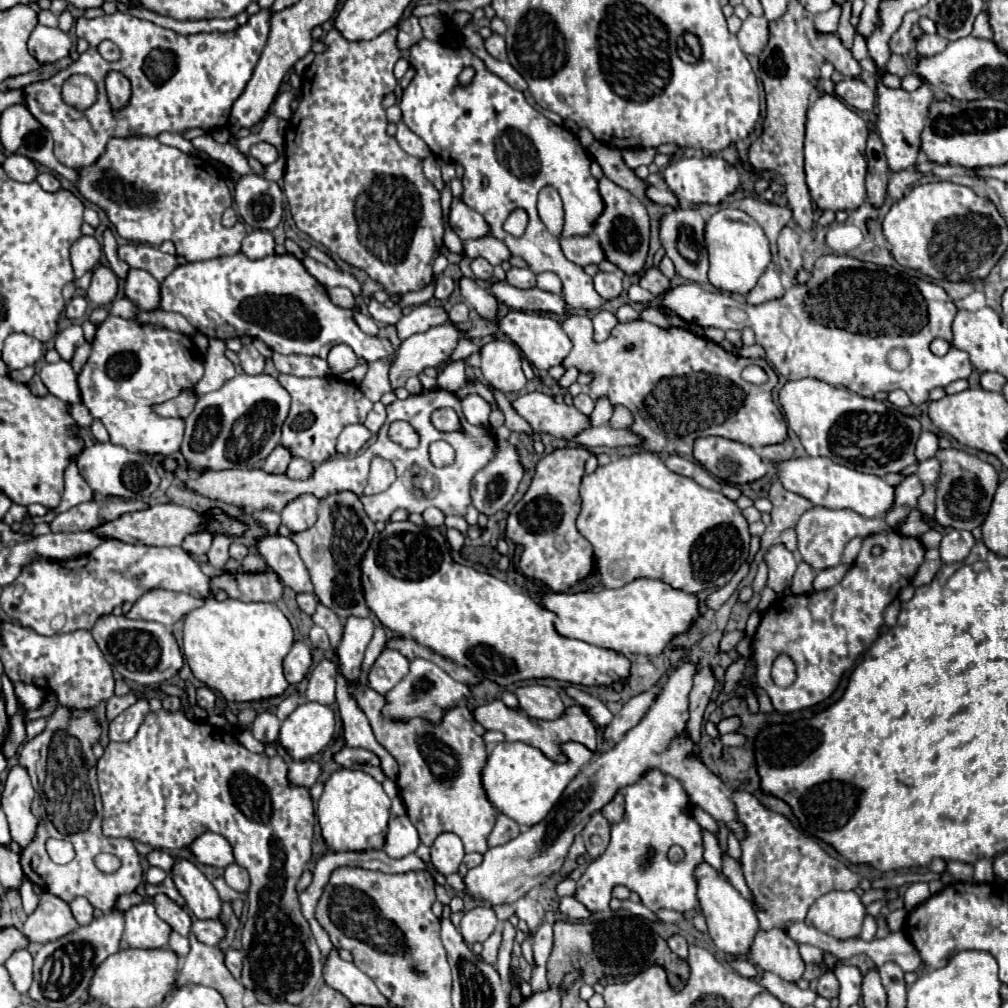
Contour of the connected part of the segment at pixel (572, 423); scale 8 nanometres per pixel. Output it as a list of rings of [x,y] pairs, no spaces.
[[[544,393],[522,395],[512,405],[536,433],[548,433],[568,441],[590,427],[588,415],[582,415],[574,405],[556,403]]]

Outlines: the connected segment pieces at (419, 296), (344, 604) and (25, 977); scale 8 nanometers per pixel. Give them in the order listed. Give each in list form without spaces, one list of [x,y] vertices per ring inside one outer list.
[[[434,279],[430,285],[426,285],[426,287],[424,287],[424,289],[420,289],[420,291],[406,293],[406,295],[400,299],[400,305],[402,305],[402,307],[410,307],[410,305],[426,303],[426,301],[428,301],[428,299],[432,299],[432,295],[434,295],[436,281],[438,281],[438,279]]]
[[[338,493],[320,501],[316,523],[318,525],[314,525],[310,531],[296,535],[290,535],[288,529],[280,527],[280,535],[292,537],[300,547],[300,555],[304,559],[304,565],[308,565],[306,569],[314,585],[314,595],[324,607],[332,609],[342,621],[346,621],[346,617],[370,617],[360,581],[360,563],[376,533],[374,523],[368,519],[364,507],[360,505],[360,499],[354,493]]]
[[[26,949],[12,953],[4,963],[10,981],[18,993],[26,993],[32,985],[32,955]]]

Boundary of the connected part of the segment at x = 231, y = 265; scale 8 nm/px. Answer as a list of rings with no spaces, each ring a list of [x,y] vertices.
[[[236,253],[232,257],[178,265],[162,283],[160,309],[182,313],[206,337],[228,339],[248,335],[262,339],[272,351],[282,355],[316,355],[326,359],[334,345],[346,343],[368,363],[394,357],[390,341],[366,335],[354,321],[352,309],[334,305],[326,287],[290,253],[258,261]]]

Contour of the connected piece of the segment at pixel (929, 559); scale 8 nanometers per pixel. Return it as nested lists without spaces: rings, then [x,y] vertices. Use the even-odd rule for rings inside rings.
[[[926,549],[924,563],[920,565],[916,577],[912,579],[912,585],[914,585],[914,587],[928,585],[928,581],[932,581],[932,577],[934,577],[936,571],[940,569],[940,565],[942,565],[942,561],[940,561],[940,553],[938,553],[938,549]]]

